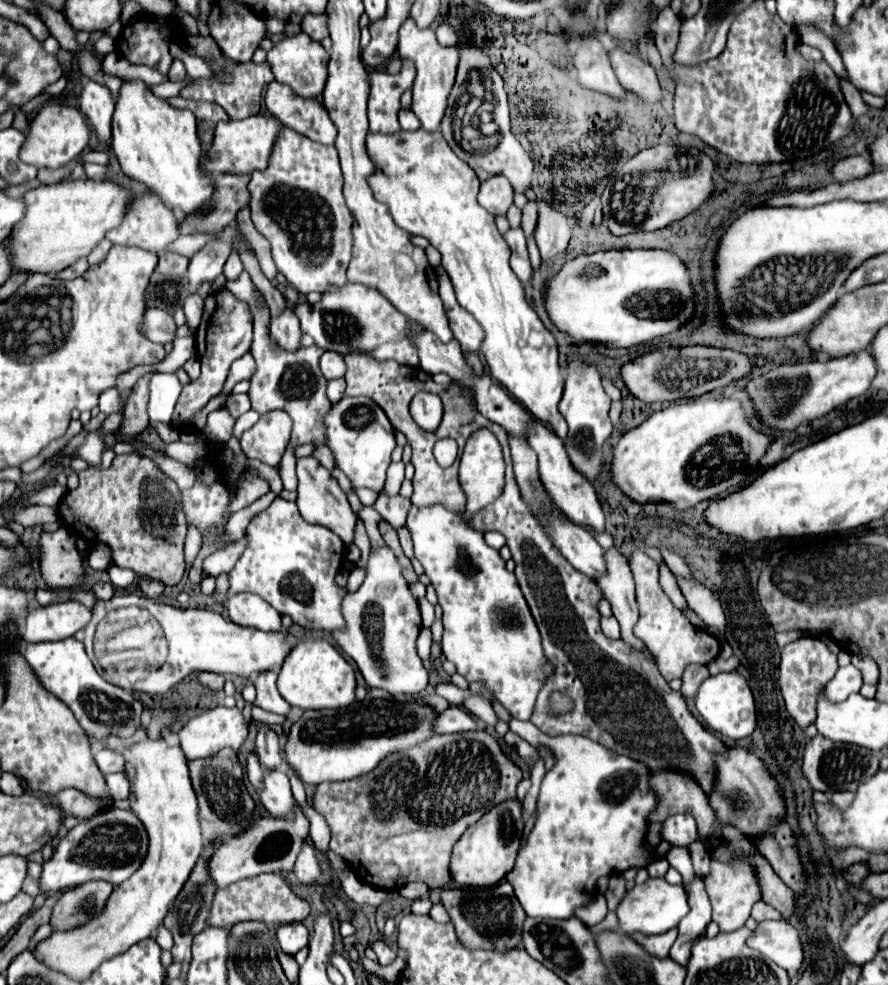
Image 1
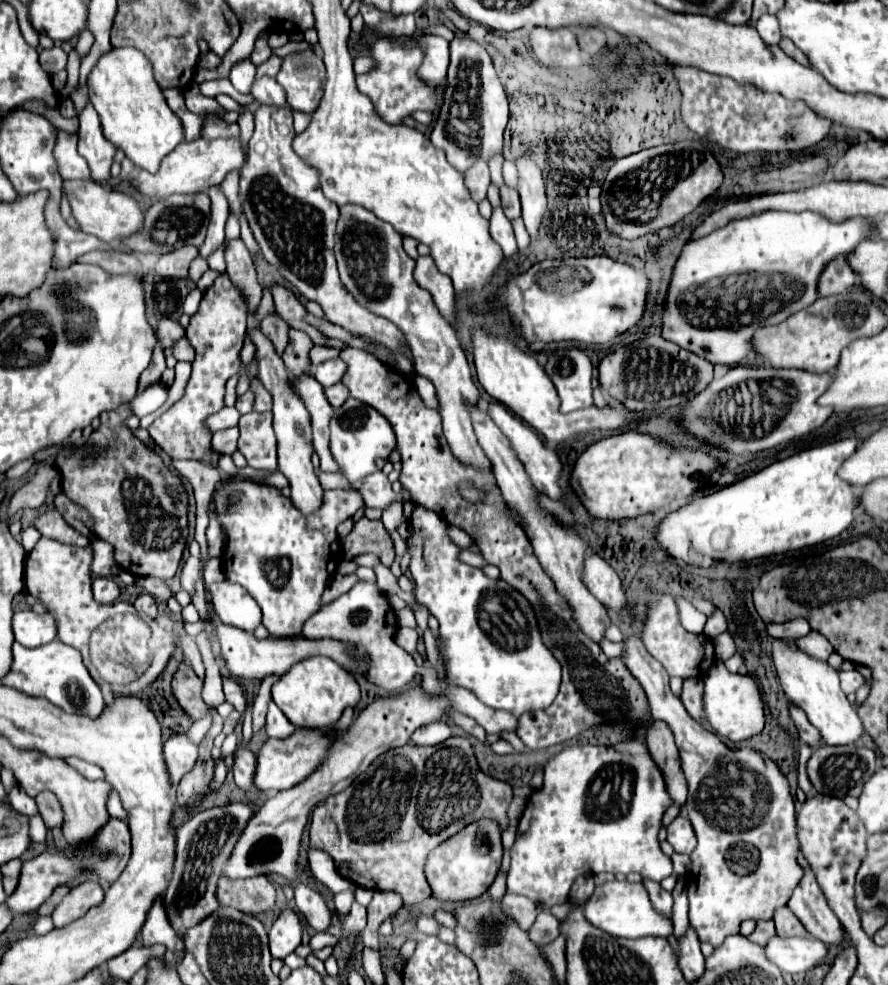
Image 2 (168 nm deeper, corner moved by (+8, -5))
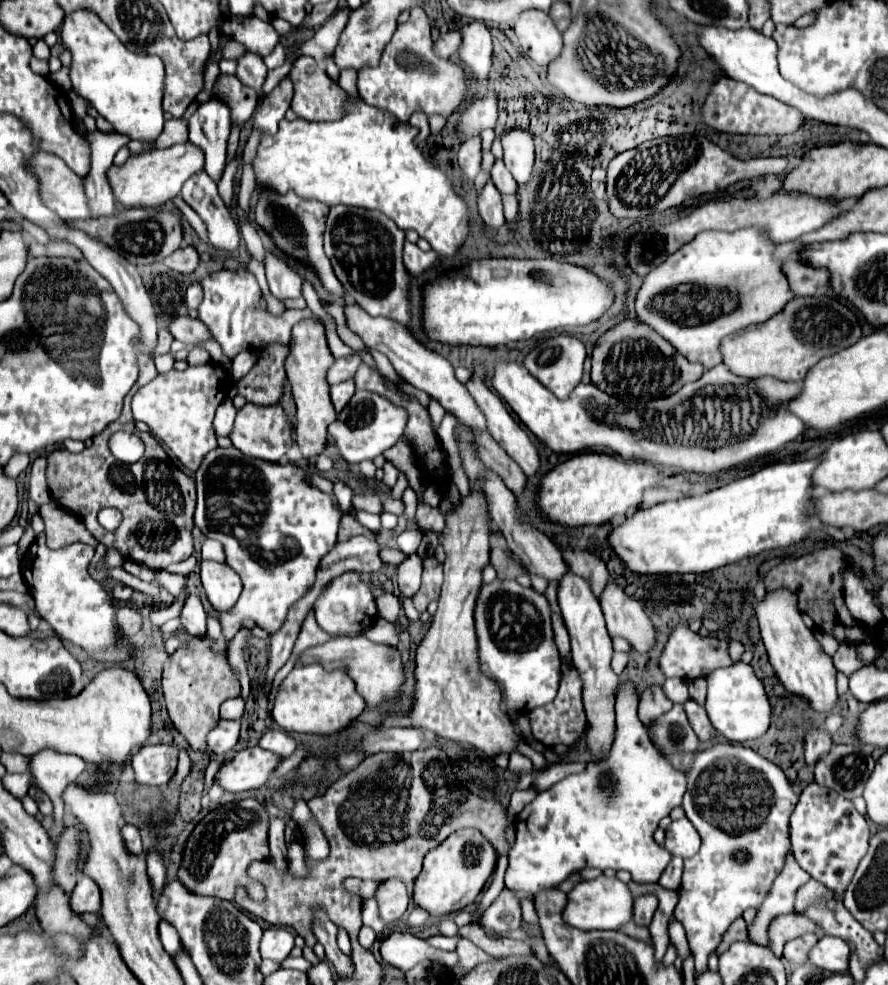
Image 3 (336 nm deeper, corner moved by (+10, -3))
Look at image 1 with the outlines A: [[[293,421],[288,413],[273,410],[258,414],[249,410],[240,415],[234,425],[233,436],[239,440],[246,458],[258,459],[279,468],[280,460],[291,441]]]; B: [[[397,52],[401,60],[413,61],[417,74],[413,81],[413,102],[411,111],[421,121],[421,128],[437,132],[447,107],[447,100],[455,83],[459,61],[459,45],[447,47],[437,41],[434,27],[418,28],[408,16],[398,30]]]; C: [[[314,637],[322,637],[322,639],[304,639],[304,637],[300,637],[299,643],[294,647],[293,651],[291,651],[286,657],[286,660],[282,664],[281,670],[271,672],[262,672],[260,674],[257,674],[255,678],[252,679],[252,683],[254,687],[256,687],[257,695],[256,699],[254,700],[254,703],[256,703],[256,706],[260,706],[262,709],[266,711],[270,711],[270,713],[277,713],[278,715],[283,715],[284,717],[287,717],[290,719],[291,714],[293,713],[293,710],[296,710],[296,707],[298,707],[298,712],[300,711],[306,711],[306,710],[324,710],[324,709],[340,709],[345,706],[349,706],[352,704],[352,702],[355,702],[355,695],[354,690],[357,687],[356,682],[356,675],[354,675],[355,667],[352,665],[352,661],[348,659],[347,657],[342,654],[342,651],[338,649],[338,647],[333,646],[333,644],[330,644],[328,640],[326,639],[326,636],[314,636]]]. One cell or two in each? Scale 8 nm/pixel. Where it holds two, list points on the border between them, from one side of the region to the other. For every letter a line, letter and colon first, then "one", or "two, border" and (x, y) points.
A: two, border (261, 414), (250, 427), (239, 439)
B: one
C: two, border (278, 671), (276, 679), (277, 689), (279, 694), (293, 709)

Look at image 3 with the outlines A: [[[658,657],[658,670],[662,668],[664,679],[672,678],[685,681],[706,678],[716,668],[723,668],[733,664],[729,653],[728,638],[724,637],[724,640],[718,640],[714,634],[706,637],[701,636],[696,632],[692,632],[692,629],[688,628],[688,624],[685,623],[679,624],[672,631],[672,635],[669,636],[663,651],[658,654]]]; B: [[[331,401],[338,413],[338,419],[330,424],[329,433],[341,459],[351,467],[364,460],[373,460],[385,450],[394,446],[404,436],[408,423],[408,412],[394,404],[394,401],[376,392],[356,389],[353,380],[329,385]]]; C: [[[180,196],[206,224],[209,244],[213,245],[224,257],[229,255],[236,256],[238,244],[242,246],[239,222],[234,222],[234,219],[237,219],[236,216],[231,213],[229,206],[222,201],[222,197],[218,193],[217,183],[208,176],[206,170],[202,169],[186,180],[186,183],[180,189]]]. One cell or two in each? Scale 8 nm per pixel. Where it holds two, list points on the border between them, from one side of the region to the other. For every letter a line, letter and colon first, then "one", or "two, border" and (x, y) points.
A: one
B: two, border (356, 389), (348, 401), (339, 413)
C: one

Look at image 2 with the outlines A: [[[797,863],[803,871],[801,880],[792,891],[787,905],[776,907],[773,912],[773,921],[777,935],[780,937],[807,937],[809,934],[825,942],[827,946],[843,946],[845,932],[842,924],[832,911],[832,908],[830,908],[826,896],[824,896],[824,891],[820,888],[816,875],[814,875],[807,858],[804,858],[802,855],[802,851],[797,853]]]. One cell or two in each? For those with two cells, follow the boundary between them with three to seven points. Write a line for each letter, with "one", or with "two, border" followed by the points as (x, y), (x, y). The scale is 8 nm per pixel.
A: two, border (787, 905), (797, 919), (808, 933)

